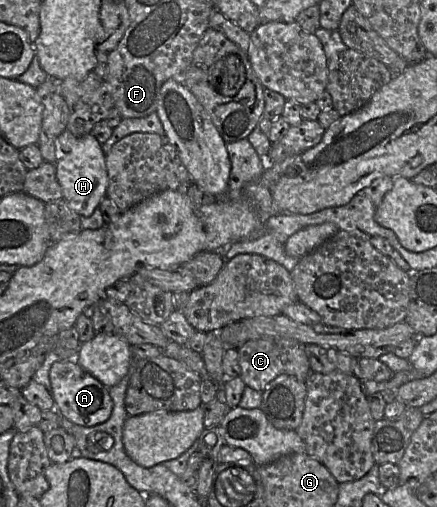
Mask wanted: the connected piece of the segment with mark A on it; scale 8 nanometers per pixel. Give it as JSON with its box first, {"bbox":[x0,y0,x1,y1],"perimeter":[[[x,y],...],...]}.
{"bbox":[49,360,113,427],"perimeter":[[[61,360],[53,363],[49,371],[49,378],[50,393],[61,417],[84,427],[96,426],[109,419],[113,401],[108,388],[84,370],[76,360]]]}

